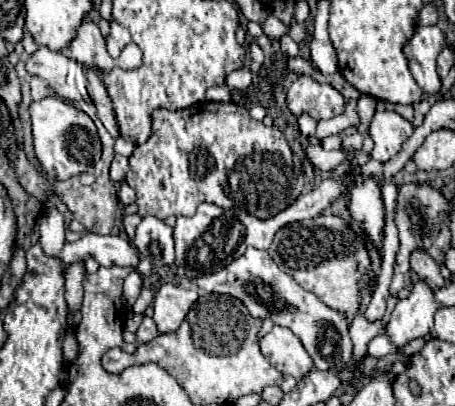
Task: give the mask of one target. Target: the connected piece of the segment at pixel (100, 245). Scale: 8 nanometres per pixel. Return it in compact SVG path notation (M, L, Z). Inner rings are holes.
M87 232L77 242L67 242L59 254L59 260L69 266L73 262L81 262L87 258L95 258L101 266L131 266L139 264L139 250L125 238L119 236L101 236Z

